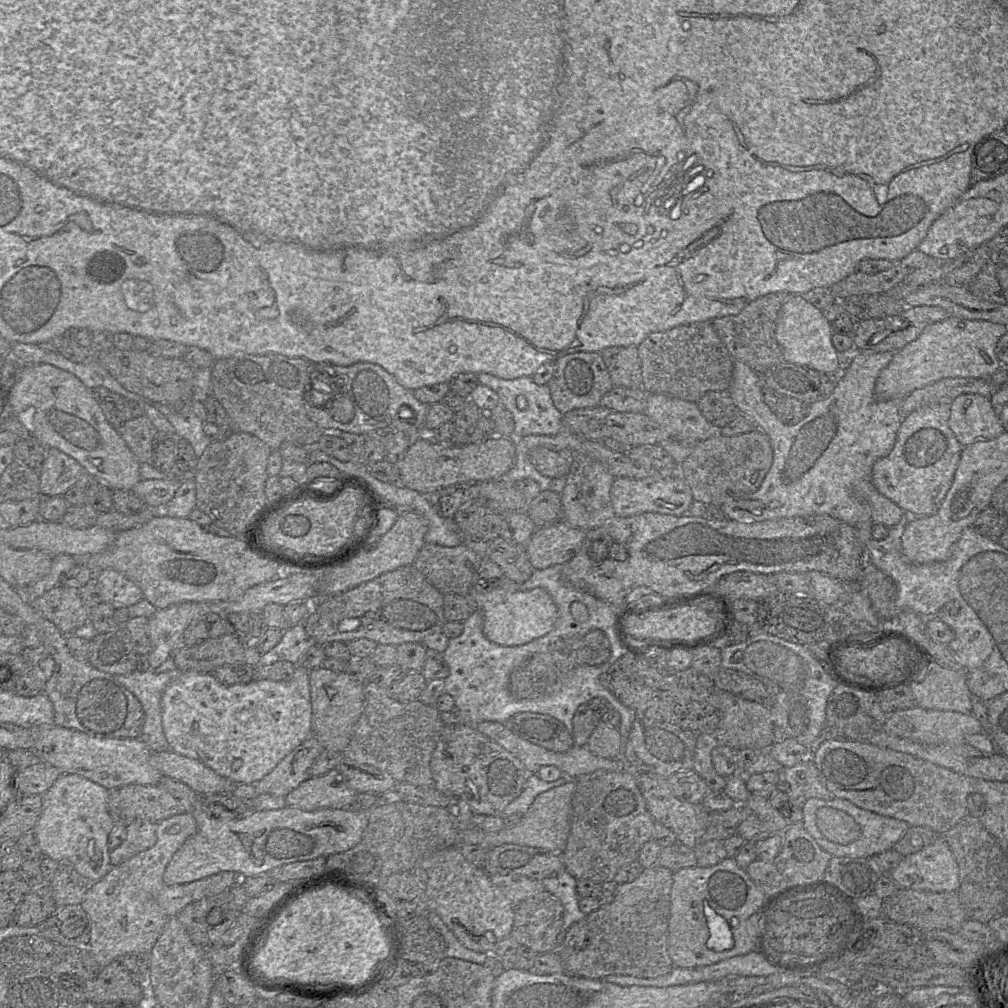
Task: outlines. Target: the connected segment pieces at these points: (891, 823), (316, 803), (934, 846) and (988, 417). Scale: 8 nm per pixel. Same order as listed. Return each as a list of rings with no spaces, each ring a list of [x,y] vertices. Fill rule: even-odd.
[[[834,798],[808,799],[802,808],[802,824],[806,832],[832,857],[870,858],[893,849],[910,825],[896,818],[860,808],[852,802]]]
[[[337,769],[321,776],[310,776],[284,798],[286,806],[311,811],[325,808],[351,808],[358,792],[349,788],[343,781]]]
[[[940,835],[920,851],[904,856],[888,875],[904,889],[941,892],[961,886],[956,859]]]
[[[978,394],[960,395],[950,403],[948,425],[963,447],[996,438],[1004,431],[990,398]]]

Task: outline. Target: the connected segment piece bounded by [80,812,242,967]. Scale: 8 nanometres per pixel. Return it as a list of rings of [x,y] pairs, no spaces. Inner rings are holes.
[[[190,812],[166,818],[157,823],[153,847],[112,867],[101,880],[90,884],[80,905],[90,921],[87,950],[101,967],[127,954],[150,952],[169,919],[177,916],[185,906],[204,897],[221,894],[240,882],[242,876],[231,871],[172,886],[163,881],[163,874],[173,855],[196,831],[197,823]]]

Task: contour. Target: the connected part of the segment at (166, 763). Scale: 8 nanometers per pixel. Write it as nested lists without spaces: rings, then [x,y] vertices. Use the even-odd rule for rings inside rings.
[[[172,750],[153,752],[150,763],[160,770],[164,776],[183,782],[199,795],[229,793],[231,785],[237,784],[231,783],[202,762],[180,755]]]

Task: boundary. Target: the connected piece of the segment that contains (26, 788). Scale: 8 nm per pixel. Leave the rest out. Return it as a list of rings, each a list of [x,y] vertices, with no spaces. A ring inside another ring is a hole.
[[[42,761],[17,771],[15,789],[19,797],[43,795],[63,773]]]

